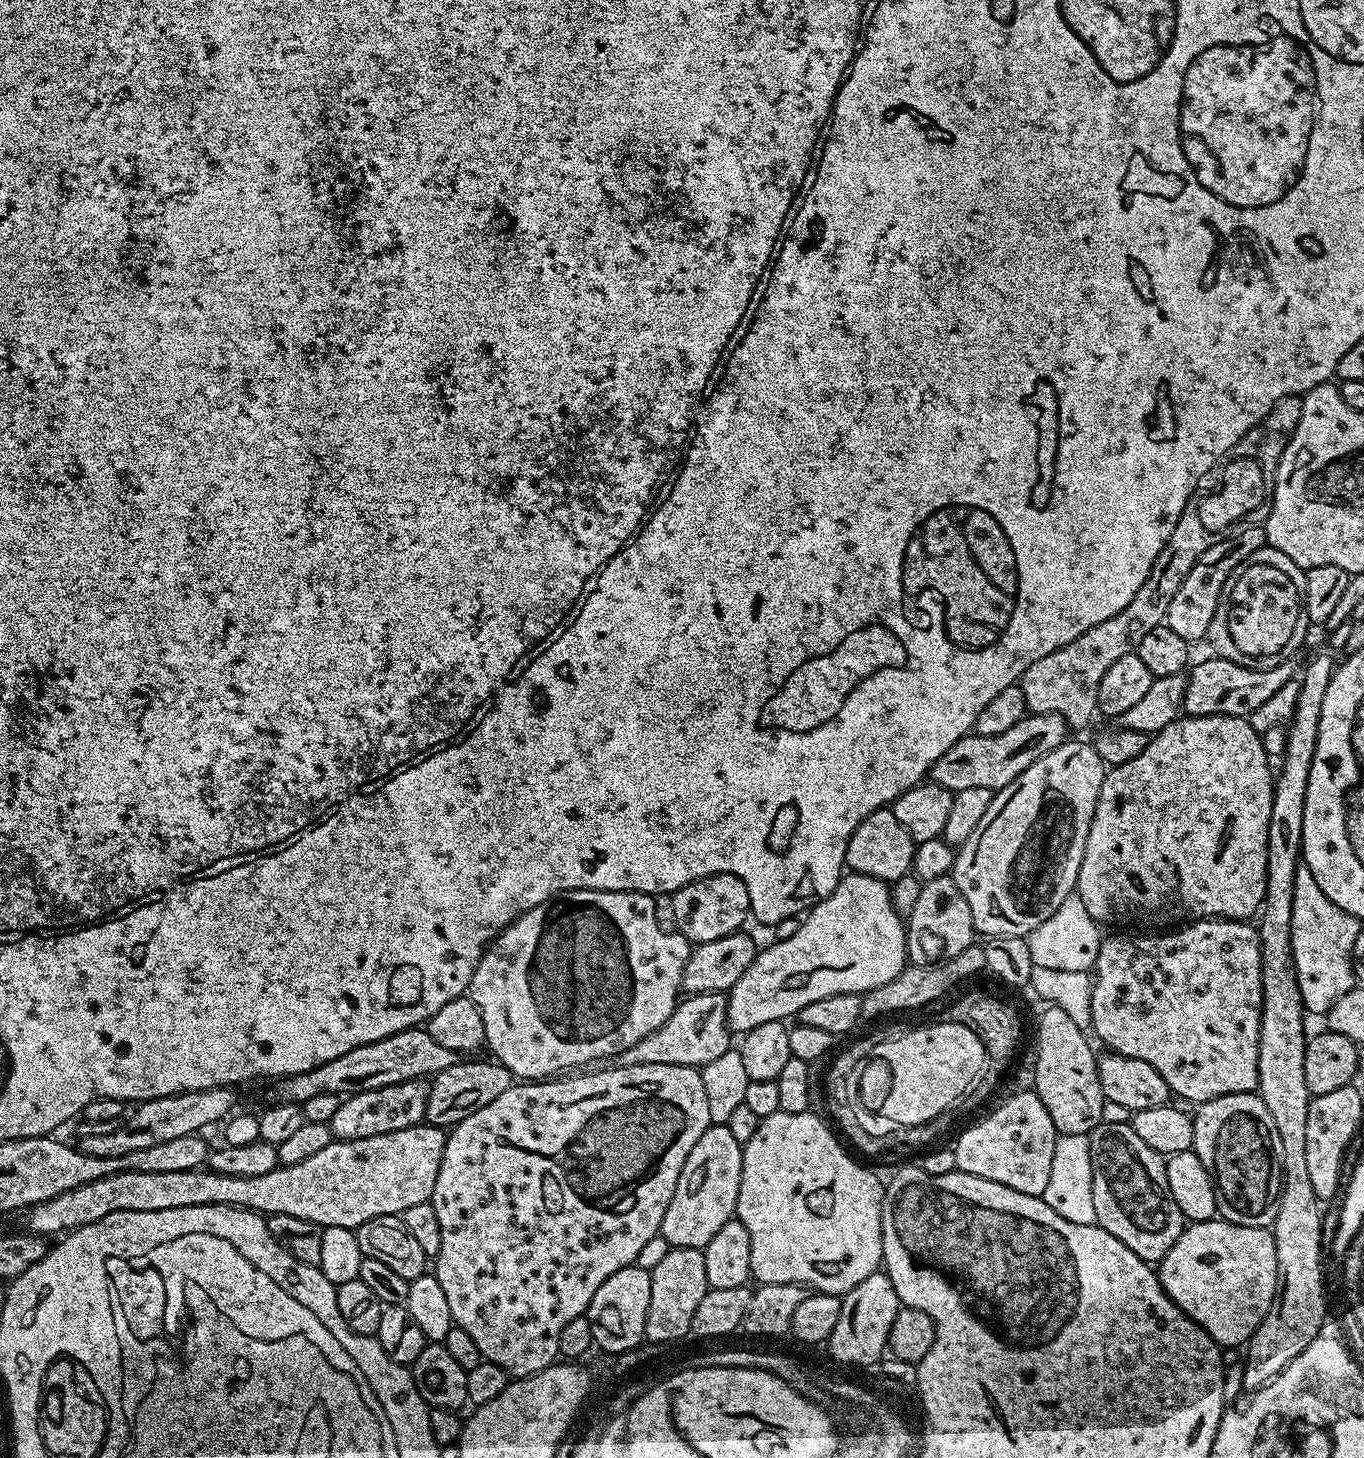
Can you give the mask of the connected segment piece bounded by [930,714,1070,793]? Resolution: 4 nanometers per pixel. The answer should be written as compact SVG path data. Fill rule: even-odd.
M1029 714L1006 734L993 736L964 736L942 758L936 760L930 773L931 783L942 786L952 793L958 790L971 790L973 786L986 786L993 790L1005 788L1022 770L1034 766L1038 758L1058 750L1069 739L1070 729L1067 720L1058 714Z

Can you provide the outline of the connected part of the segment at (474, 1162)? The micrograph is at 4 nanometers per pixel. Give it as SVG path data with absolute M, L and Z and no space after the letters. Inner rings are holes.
M639 1064L625 1068L609 1066L601 1072L592 1071L596 1070L549 1078L543 1082L513 1083L512 1088L506 1090L506 1094L498 1094L490 1106L482 1106L482 1110L455 1125L444 1141L442 1166L438 1170L438 1182L434 1182L431 1198L441 1226L441 1249L434 1257L434 1274L438 1278L438 1286L442 1286L442 1291L446 1293L453 1325L466 1330L466 1334L474 1338L483 1359L502 1366L516 1378L533 1376L535 1372L557 1363L560 1356L558 1338L563 1328L574 1318L587 1313L594 1294L598 1294L598 1286L602 1286L610 1274L633 1267L642 1246L646 1246L650 1238L660 1235L666 1206L670 1206L670 1198L674 1198L674 1186L678 1186L678 1174L682 1174L682 1166L686 1166L686 1158L690 1158L694 1142L702 1138L712 1123L703 1078L697 1069L681 1064Z

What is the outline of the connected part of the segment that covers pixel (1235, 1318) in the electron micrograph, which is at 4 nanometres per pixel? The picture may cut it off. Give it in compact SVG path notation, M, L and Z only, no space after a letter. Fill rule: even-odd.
M1223 1218L1189 1223L1178 1242L1174 1242L1174 1246L1170 1246L1168 1253L1158 1262L1158 1275L1164 1293L1221 1346L1243 1345L1263 1322L1276 1298L1277 1270L1276 1239L1268 1228L1238 1226Z

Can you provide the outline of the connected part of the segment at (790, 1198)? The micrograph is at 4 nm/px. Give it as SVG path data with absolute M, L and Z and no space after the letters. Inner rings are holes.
M815 1111L799 1112L775 1112L763 1117L754 1130L754 1138L742 1145L742 1182L738 1190L738 1202L736 1203L735 1219L750 1230L750 1266L752 1267L752 1280L757 1285L762 1284L799 1284L807 1286L817 1292L825 1292L831 1296L843 1297L845 1292L854 1290L858 1282L866 1282L870 1274L874 1274L882 1264L884 1251L882 1250L882 1206L884 1205L885 1185L868 1168L863 1168L854 1157L848 1156L849 1149L836 1141L836 1136L819 1120Z

